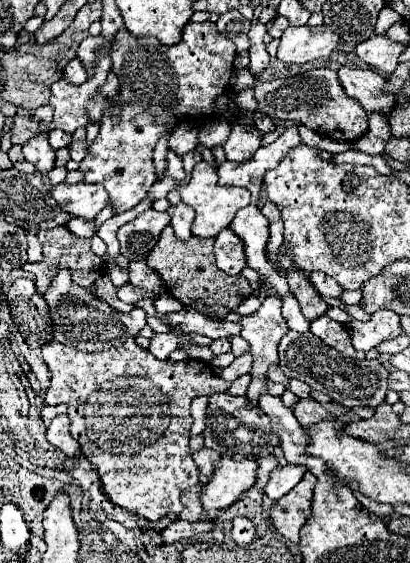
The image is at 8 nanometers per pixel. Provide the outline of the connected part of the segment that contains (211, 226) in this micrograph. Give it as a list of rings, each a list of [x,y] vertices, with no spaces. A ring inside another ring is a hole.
[[[207,161],[197,163],[195,169],[191,171],[189,183],[177,185],[177,191],[181,195],[181,201],[195,209],[195,221],[193,221],[191,231],[197,237],[215,237],[221,229],[229,227],[235,213],[239,209],[247,207],[249,199],[251,199],[251,193],[247,189],[243,189],[243,187],[221,187],[217,183],[217,169],[213,165],[209,165]]]

